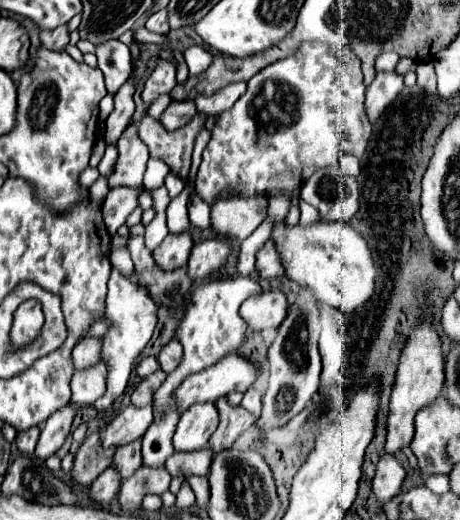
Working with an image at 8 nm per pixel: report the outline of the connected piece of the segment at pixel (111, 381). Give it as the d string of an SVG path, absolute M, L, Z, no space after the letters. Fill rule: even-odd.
M112 268L110 280L108 280L108 296L106 296L106 314L112 322L112 328L104 334L104 346L102 346L102 360L108 364L108 390L102 398L96 400L94 408L104 410L108 408L126 388L128 376L132 372L132 366L148 340L152 338L152 332L156 328L156 304L148 296L146 290L130 284L128 278L124 278L116 268Z

